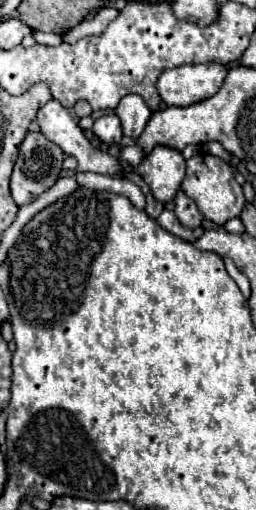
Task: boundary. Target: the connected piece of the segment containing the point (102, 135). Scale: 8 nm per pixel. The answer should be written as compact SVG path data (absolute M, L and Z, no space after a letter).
M110 113L110 115L102 115L100 119L94 121L92 131L96 133L96 137L106 143L106 145L118 145L122 139L122 127L120 127L120 119Z

